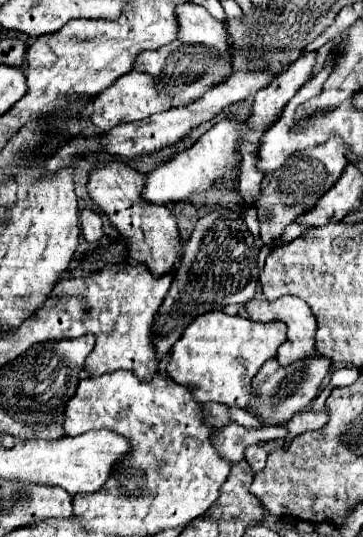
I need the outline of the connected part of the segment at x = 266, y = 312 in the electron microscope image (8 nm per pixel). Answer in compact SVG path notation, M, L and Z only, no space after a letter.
M287 295L287 297L281 297L279 301L251 301L245 305L247 307L247 315L251 321L283 321L287 325L287 341L279 347L277 351L277 359L279 363L293 363L297 359L303 359L303 357L311 357L315 355L315 329L317 329L317 323L315 323L315 317L311 313L311 307L305 305L305 301L301 297L295 297L295 295Z

